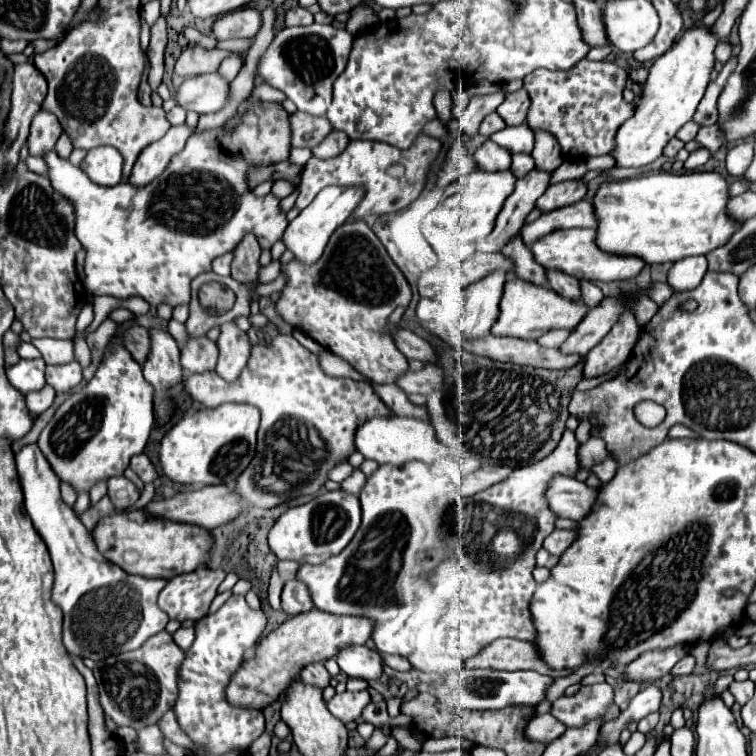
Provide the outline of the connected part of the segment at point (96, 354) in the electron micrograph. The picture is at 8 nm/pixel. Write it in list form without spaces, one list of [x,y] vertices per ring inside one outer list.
[[[108,317],[95,332],[87,336],[86,340],[91,350],[92,362],[87,368],[83,369],[83,379],[86,382],[90,381],[94,376],[106,347],[110,343],[111,338],[115,335],[116,328],[117,324]]]

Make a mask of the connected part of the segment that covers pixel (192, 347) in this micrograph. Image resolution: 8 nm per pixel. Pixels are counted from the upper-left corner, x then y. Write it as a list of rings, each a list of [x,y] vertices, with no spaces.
[[[208,337],[188,341],[180,351],[180,365],[186,375],[190,373],[206,373],[216,367],[218,347]]]

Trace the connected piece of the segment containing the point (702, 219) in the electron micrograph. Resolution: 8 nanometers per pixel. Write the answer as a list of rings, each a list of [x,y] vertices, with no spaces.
[[[696,171],[696,173],[654,173],[654,175],[646,175],[646,177],[640,177],[640,179],[626,179],[626,181],[604,181],[598,189],[598,193],[594,195],[592,199],[592,205],[596,209],[596,215],[600,219],[600,225],[598,225],[598,245],[600,249],[608,251],[608,253],[616,253],[616,255],[634,255],[634,257],[640,257],[644,259],[646,263],[676,263],[684,257],[690,257],[690,255],[708,255],[708,251],[714,251],[716,247],[722,247],[724,243],[728,243],[728,239],[734,235],[736,229],[742,227],[742,223],[736,223],[736,219],[732,219],[728,215],[728,209],[726,205],[730,203],[730,185],[728,181],[718,173],[718,171]]]

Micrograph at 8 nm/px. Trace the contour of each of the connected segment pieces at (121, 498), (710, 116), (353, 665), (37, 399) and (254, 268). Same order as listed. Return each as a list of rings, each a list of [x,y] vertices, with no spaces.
[[[122,475],[122,477],[112,477],[108,481],[108,497],[110,497],[110,501],[112,501],[114,507],[124,509],[124,507],[132,507],[138,501],[140,493],[132,485],[132,481],[128,481]]]
[[[732,55],[728,59],[728,63],[724,63],[724,67],[718,73],[718,77],[706,87],[706,93],[704,93],[700,105],[698,105],[696,113],[694,113],[694,121],[698,125],[714,125],[716,123],[716,119],[718,119],[716,99],[718,99],[718,95],[720,95],[724,83],[726,83],[726,79],[728,79],[728,75],[734,71],[734,67],[736,67],[736,55]]]
[[[352,645],[352,647],[342,649],[336,655],[336,661],[348,677],[358,677],[358,679],[370,681],[370,679],[378,679],[382,675],[380,655],[364,645]]]
[[[46,385],[42,391],[28,393],[28,395],[26,395],[26,405],[28,405],[30,413],[40,415],[42,411],[46,411],[46,409],[54,403],[54,397],[56,397],[56,391]]]
[[[248,233],[240,245],[232,251],[232,277],[240,283],[250,283],[256,279],[258,273],[258,257],[260,257],[260,245],[256,243],[256,237]]]

